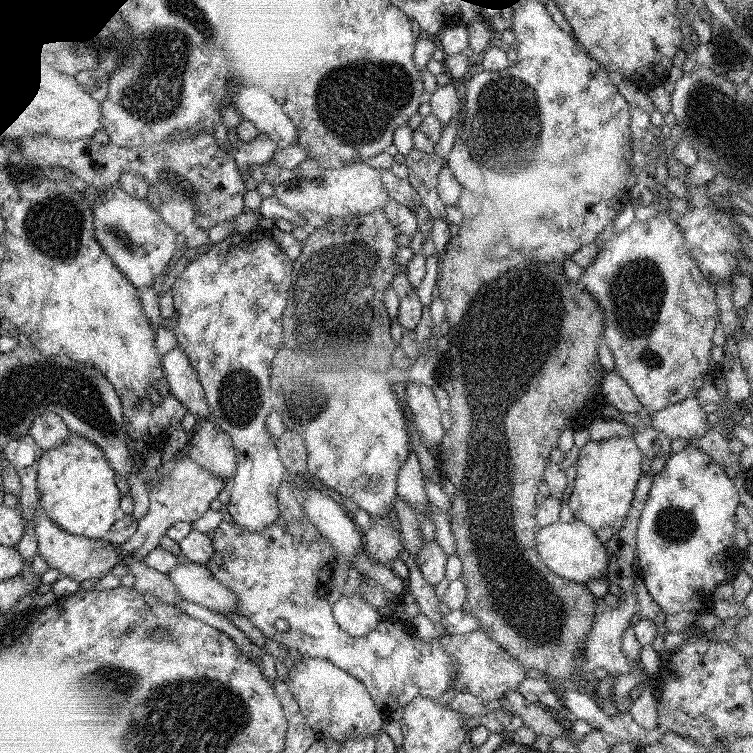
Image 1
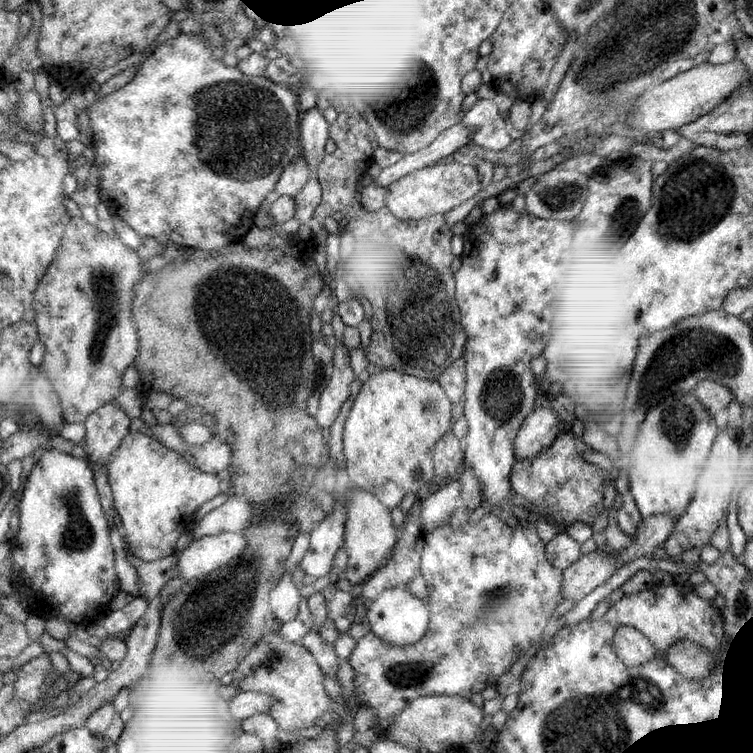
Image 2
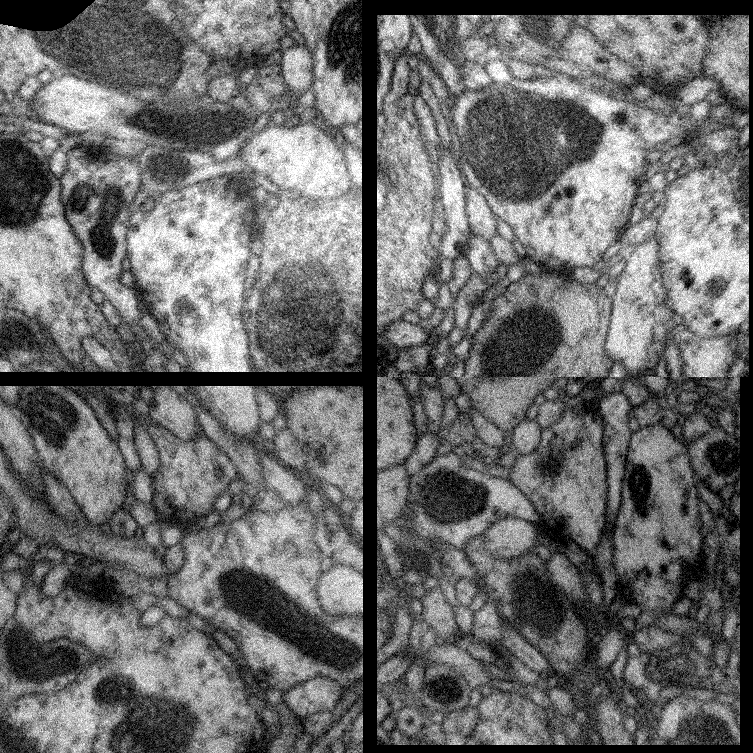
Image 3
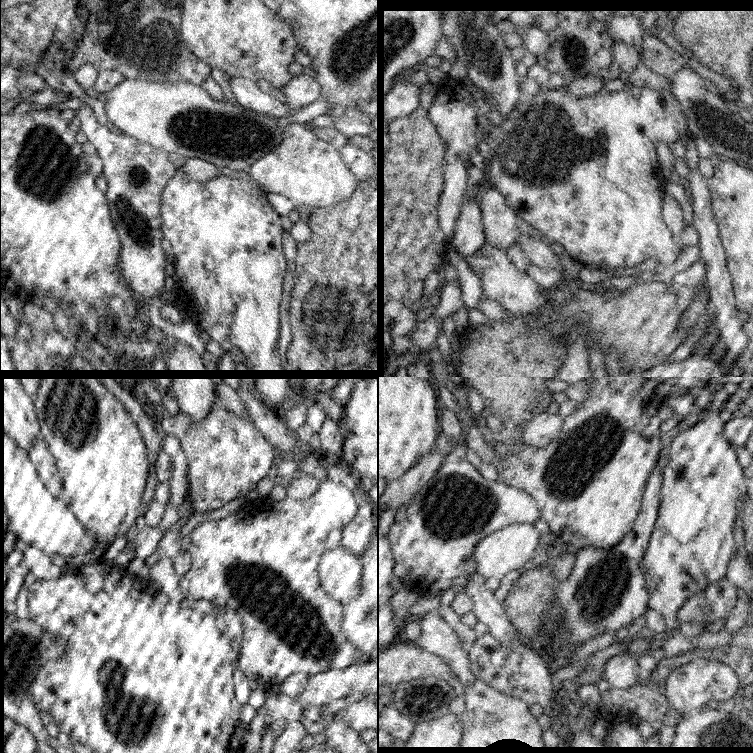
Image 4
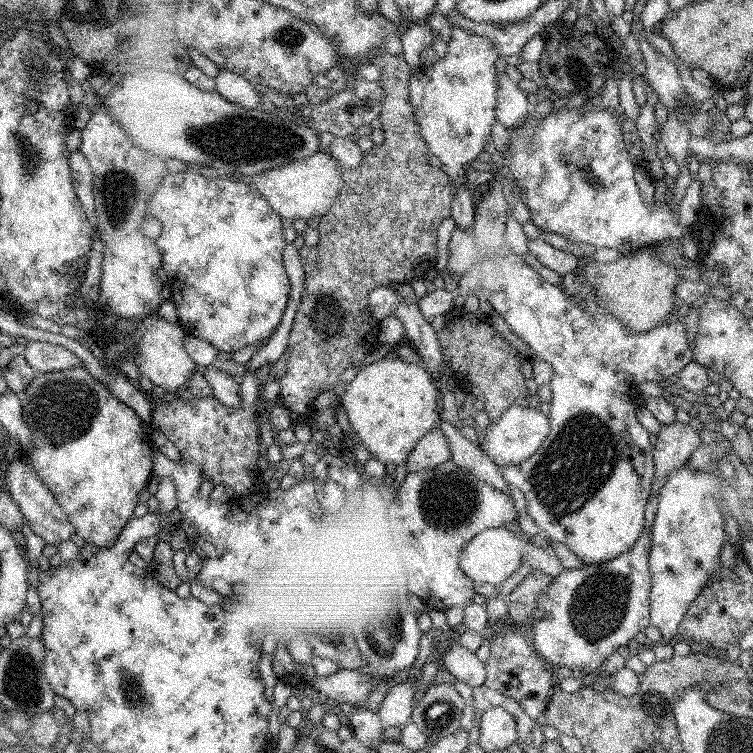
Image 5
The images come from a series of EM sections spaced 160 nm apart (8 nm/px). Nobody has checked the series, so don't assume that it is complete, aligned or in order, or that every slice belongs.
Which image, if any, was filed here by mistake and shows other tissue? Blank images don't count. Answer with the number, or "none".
none

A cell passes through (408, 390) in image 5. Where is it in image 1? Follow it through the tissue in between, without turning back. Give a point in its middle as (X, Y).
(356, 435)

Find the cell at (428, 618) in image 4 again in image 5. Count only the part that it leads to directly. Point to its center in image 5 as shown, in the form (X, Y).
(459, 660)

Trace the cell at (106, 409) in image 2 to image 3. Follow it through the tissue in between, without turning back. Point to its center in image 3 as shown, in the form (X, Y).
(614, 411)

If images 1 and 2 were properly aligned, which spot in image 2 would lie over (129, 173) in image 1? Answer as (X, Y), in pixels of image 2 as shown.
(625, 164)

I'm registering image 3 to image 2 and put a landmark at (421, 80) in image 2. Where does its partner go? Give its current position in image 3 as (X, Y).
(335, 44)

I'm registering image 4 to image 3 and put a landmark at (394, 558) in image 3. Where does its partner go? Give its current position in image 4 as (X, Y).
(395, 566)

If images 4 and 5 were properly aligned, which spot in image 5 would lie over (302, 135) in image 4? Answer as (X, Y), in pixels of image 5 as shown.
(306, 143)

